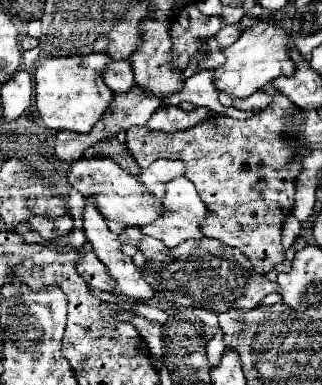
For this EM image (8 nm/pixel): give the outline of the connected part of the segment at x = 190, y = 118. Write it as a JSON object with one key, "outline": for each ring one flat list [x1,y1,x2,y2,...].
{"outline":[[172,107,170,111,154,111,154,115,148,121,148,129,174,133,174,131,188,129,188,127,194,127,194,125,202,123,208,115,210,115,210,111,204,109,204,107,196,107,190,113,182,111,180,107]]}

